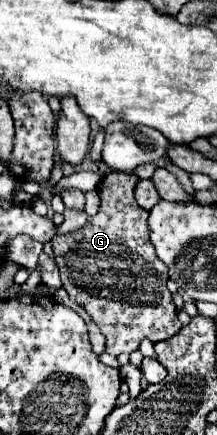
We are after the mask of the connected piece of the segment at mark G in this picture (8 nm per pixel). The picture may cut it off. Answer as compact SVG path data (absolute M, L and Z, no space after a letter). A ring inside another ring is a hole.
M112 172L108 174L98 186L100 194L100 210L96 216L90 216L88 222L70 234L56 234L52 238L54 246L54 258L60 268L62 288L68 292L68 296L78 302L92 320L100 326L102 334L106 336L106 352L112 356L118 356L122 352L132 354L138 350L140 342L148 338L152 344L160 340L168 340L174 336L182 324L176 318L176 308L170 296L170 290L166 288L168 282L168 268L164 262L156 256L154 244L148 238L148 212L136 204L134 188L138 184L136 174L124 174L124 172Z

